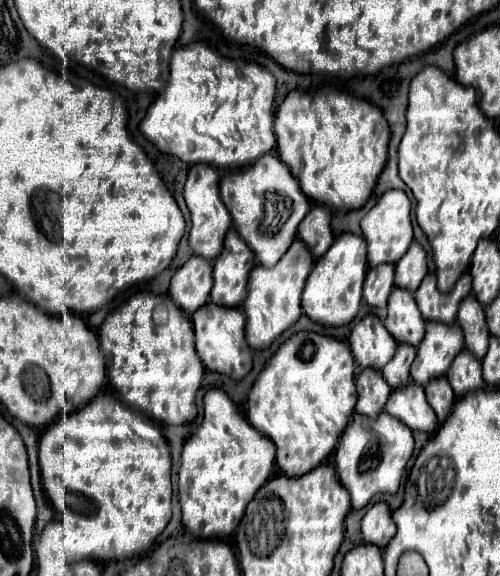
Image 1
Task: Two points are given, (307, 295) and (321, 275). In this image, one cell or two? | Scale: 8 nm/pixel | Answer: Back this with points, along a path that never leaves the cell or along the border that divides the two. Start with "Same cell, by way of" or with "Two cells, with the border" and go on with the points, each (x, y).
Same cell, by way of (316, 285)

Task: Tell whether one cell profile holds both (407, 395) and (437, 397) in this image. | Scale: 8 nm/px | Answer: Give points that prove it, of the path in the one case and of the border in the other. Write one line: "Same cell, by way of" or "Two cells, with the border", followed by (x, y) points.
Two cells, with the border (424, 386), (428, 404), (436, 413), (437, 421), (440, 424)

